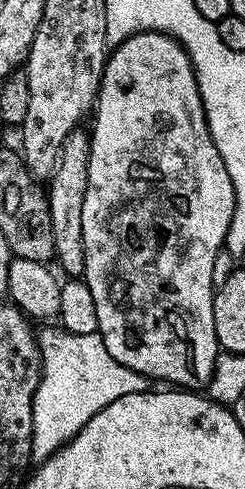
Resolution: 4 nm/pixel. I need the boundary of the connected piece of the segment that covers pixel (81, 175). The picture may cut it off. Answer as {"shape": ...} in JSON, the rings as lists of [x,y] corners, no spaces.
{"shape":[[[88,130],[72,131],[67,137],[67,141],[63,141],[55,169],[47,180],[51,236],[54,237],[53,259],[69,277],[81,277],[85,274],[83,197],[87,197],[87,173],[89,172],[89,154],[91,153],[90,138]]]}

